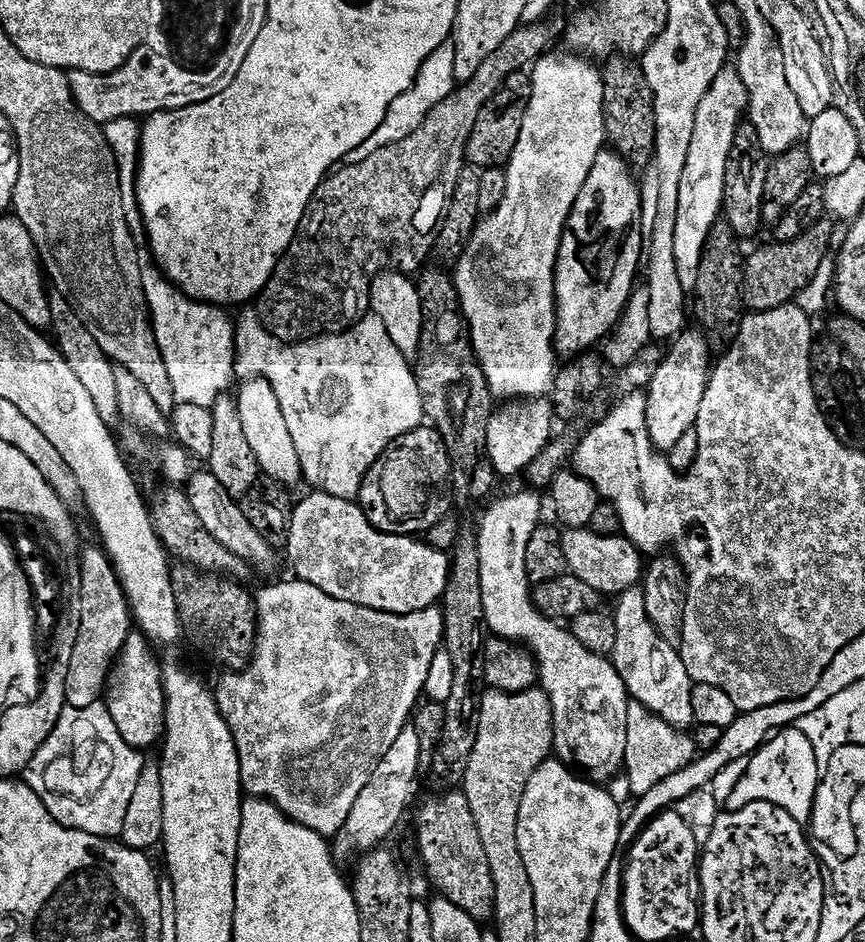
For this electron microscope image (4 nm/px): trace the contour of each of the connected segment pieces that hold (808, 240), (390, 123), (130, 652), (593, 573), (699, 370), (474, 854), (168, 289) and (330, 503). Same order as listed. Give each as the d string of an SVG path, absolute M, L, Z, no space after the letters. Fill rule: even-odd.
M828 216L821 217L790 243L780 241L748 254L744 262L744 303L752 312L769 312L775 308L791 305L800 292L818 274L822 262L829 257L830 244L834 238L835 221Z
M449 42L438 46L438 50L434 50L434 54L430 54L430 58L426 58L426 62L420 67L420 73L416 75L416 80L410 86L410 90L406 90L406 94L398 94L398 98L394 98L394 102L390 102L390 110L386 110L386 118L382 122L382 126L378 126L378 130L373 136L366 138L366 142L362 146L358 146L358 150L354 150L347 156L347 163L362 162L366 158L370 158L370 154L374 154L394 142L402 142L402 138L414 134L414 130L418 130L418 126L422 126L422 122L430 114L430 110L434 110L434 106L438 106L438 102L445 100L454 91L457 84L458 81L454 74L454 46Z
M139 630L129 632L124 649L120 651L120 657L113 664L108 673L108 687L106 689L106 703L110 710L110 718L113 726L118 730L121 741L132 748L152 748L161 743L164 731L164 673L161 661L156 661L152 653L153 645L147 636Z
M591 527L570 528L563 533L562 539L568 572L573 576L582 578L582 582L586 582L586 586L594 586L594 590L598 590L605 597L619 597L620 593L628 592L631 588L637 587L645 575L646 564L645 561L640 561L642 559L640 549L623 534L619 536L599 536L597 532L592 531Z
M685 330L671 341L672 353L669 356L667 353L661 359L656 373L652 376L651 384L647 385L648 433L652 445L658 450L672 449L681 441L682 434L696 427L698 410L701 409L702 398L706 394L710 373L709 337L703 331L700 332Z
M448 790L445 796L432 796L416 816L416 832L420 835L420 860L445 900L466 910L469 918L477 922L491 921L496 910L494 874L486 858L486 846L478 834L478 822L470 810L470 802L463 791Z
M141 267L142 290L148 303L148 312L152 315L152 329L160 347L162 358L166 362L166 374L170 374L170 386L175 403L202 406L211 409L213 402L219 396L225 395L232 384L232 379L238 376L236 366L236 330L233 317L228 317L223 307L205 304L185 296L179 288L169 284L167 276L159 267Z
M319 490L310 494L293 507L286 533L288 558L297 579L316 586L339 601L354 602L355 605L399 616L418 613L439 603L448 585L451 569L451 557L443 549L433 548L415 537L379 531L366 518L359 503L353 500L334 498Z

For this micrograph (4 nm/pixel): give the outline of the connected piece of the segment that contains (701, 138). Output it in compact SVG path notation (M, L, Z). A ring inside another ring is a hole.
M726 66L714 78L710 90L706 90L706 98L698 106L698 114L694 118L694 138L690 141L690 154L686 154L686 170L682 170L682 182L678 190L678 218L674 230L674 258L678 262L678 278L686 290L695 289L698 282L699 263L702 262L703 250L707 246L712 227L721 219L724 207L724 183L726 182L726 162L730 158L730 150L734 146L734 134L745 119L748 111L748 91L742 82L739 71L735 67Z

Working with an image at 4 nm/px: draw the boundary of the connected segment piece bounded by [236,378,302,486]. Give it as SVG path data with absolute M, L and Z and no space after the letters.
M248 378L243 382L245 384L236 396L236 405L242 418L242 431L250 441L250 450L254 450L254 458L258 458L261 473L272 479L269 481L280 486L301 483L302 469L298 458L298 446L294 446L294 438L290 438L290 429L286 427L282 406L278 406L278 396L274 394L270 382L259 378Z

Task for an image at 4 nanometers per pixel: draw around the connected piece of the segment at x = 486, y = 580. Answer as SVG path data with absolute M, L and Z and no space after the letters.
M527 491L516 492L492 505L482 520L480 532L477 531L484 618L492 636L502 636L506 640L519 642L536 657L539 687L548 693L552 703L554 714L552 746L555 755L565 764L575 766L585 777L596 782L608 782L624 767L630 703L628 687L625 686L624 680L609 657L599 656L586 650L586 646L582 646L582 642L578 642L578 638L574 638L563 623L548 620L537 610L532 600L532 583L526 566L528 557L526 549L530 538L537 535L539 531L538 522L542 514L542 502L539 493Z

